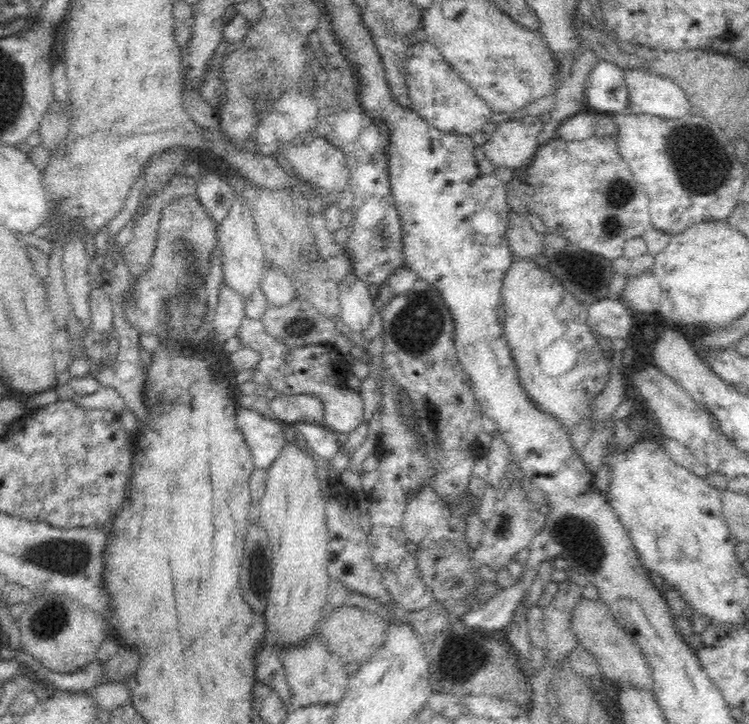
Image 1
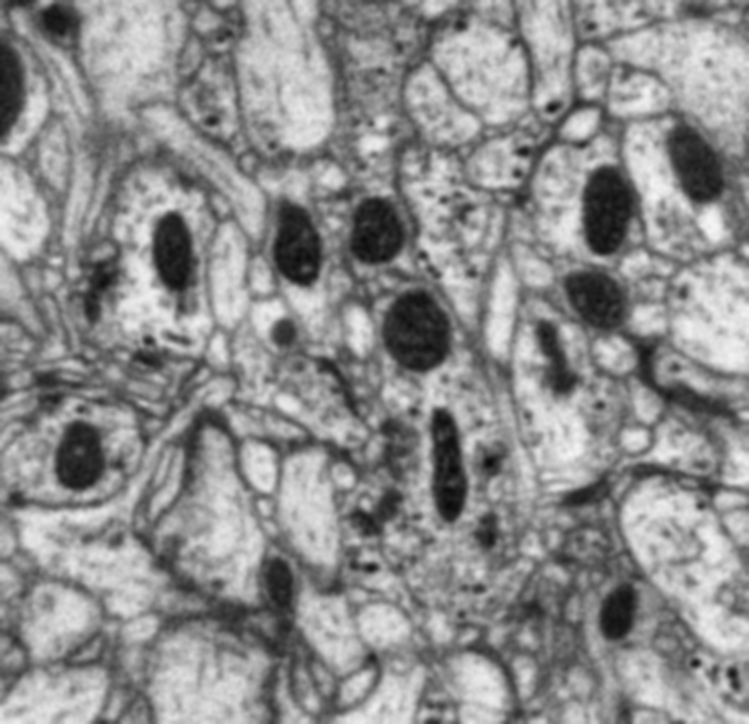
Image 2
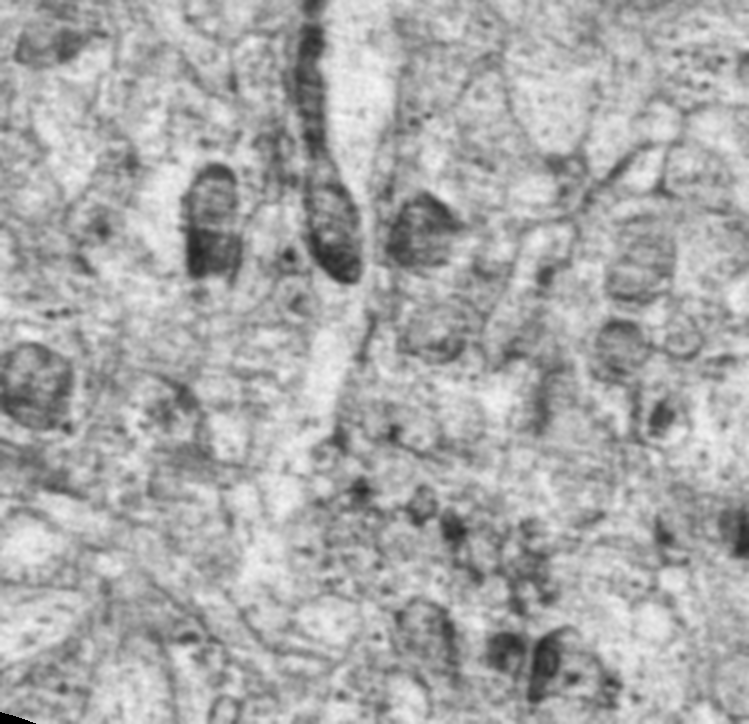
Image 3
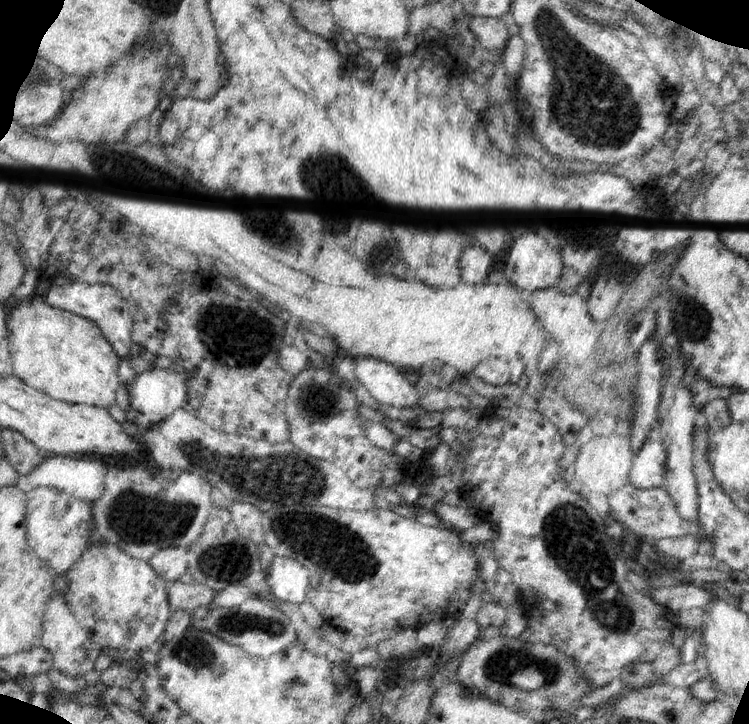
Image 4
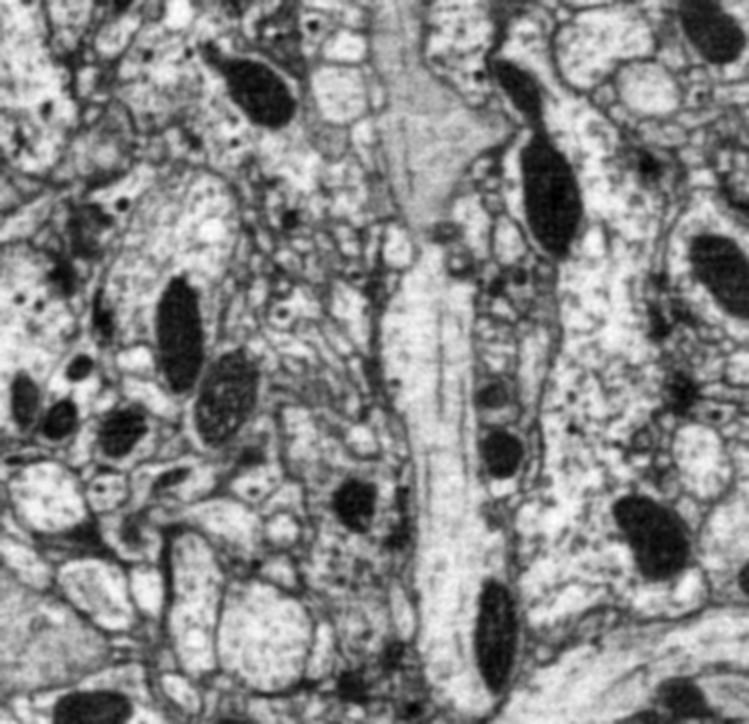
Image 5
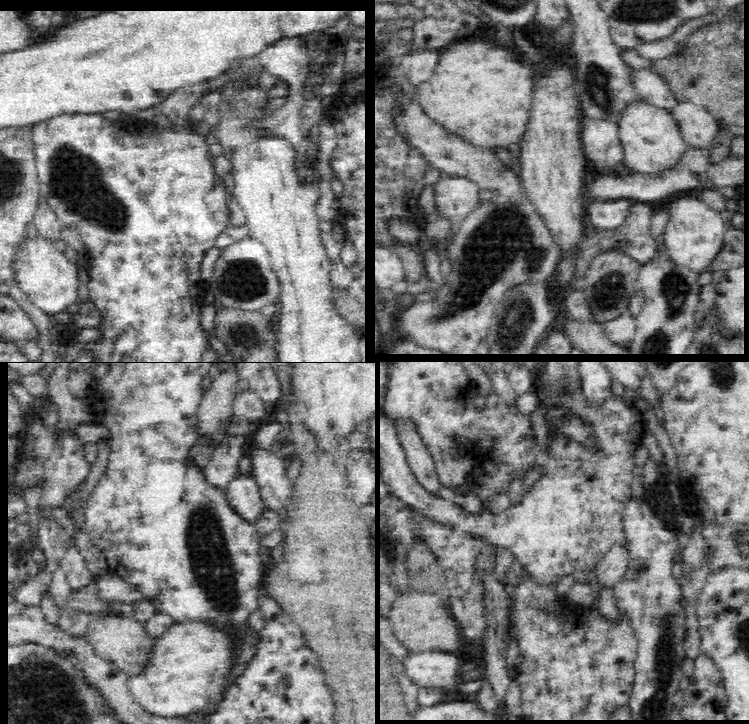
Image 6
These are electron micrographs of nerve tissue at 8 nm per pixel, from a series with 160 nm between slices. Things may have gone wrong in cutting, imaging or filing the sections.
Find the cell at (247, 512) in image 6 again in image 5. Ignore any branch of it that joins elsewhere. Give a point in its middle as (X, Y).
(507, 247)

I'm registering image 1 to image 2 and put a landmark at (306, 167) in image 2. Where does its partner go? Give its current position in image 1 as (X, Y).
(309, 167)

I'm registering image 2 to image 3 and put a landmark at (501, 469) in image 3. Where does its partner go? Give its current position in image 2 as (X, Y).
(520, 452)

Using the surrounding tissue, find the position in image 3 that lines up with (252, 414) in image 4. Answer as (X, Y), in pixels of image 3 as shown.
(483, 286)

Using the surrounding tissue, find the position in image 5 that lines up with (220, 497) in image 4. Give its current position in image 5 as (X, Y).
(185, 458)

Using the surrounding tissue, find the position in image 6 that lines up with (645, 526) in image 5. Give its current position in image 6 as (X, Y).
(90, 199)

